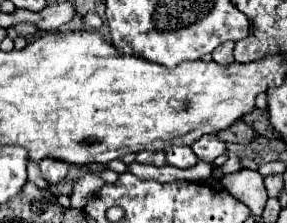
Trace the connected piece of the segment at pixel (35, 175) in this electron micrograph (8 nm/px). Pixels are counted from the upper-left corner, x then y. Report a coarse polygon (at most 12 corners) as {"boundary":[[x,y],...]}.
{"boundary":[[29,164],[29,180],[39,188],[49,190],[51,184],[43,180],[39,164]]}

